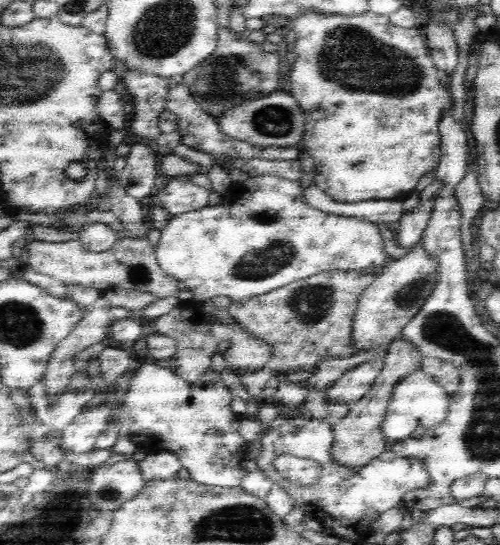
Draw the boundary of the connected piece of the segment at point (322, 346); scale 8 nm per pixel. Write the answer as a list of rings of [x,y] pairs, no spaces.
[[[332,269],[314,276],[309,276],[306,280],[298,280],[288,284],[286,288],[278,288],[276,292],[268,292],[268,294],[253,296],[246,299],[246,302],[232,303],[226,310],[232,316],[236,323],[244,324],[246,329],[260,337],[272,347],[273,356],[270,364],[264,366],[264,370],[252,374],[250,378],[244,380],[244,388],[248,390],[248,394],[252,398],[258,398],[264,392],[264,386],[268,384],[270,378],[274,378],[276,374],[284,374],[284,372],[308,372],[314,374],[316,372],[316,364],[320,364],[322,360],[332,359],[334,356],[342,356],[347,358],[355,355],[353,346],[351,345],[351,328],[353,318],[357,309],[360,295],[364,289],[372,282],[375,273],[363,274],[359,270],[340,270]]]

